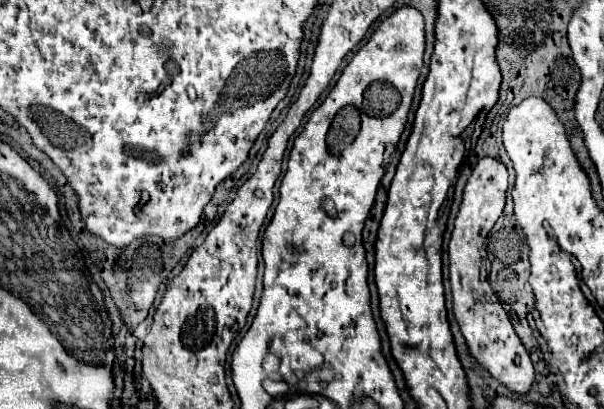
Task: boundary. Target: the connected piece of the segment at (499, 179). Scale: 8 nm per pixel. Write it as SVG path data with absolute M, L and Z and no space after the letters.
M493 157L481 159L463 191L463 203L455 219L455 229L449 243L449 273L451 273L451 291L453 291L453 313L461 327L461 333L469 345L471 355L501 383L511 387L517 393L527 393L533 379L533 363L529 359L527 349L521 339L513 331L509 315L493 295L487 275L491 269L491 261L487 257L485 239L501 217L505 207L507 193L507 167Z

